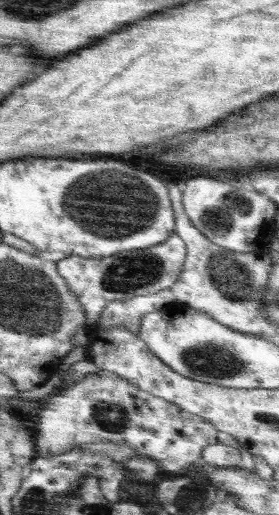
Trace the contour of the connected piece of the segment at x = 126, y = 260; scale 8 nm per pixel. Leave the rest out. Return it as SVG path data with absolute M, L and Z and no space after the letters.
M173 234L166 242L149 248L121 251L101 258L69 255L55 264L57 273L65 279L65 284L69 285L69 289L85 307L87 323L91 324L101 315L109 301L158 293L171 286L181 274L186 254L185 242Z

